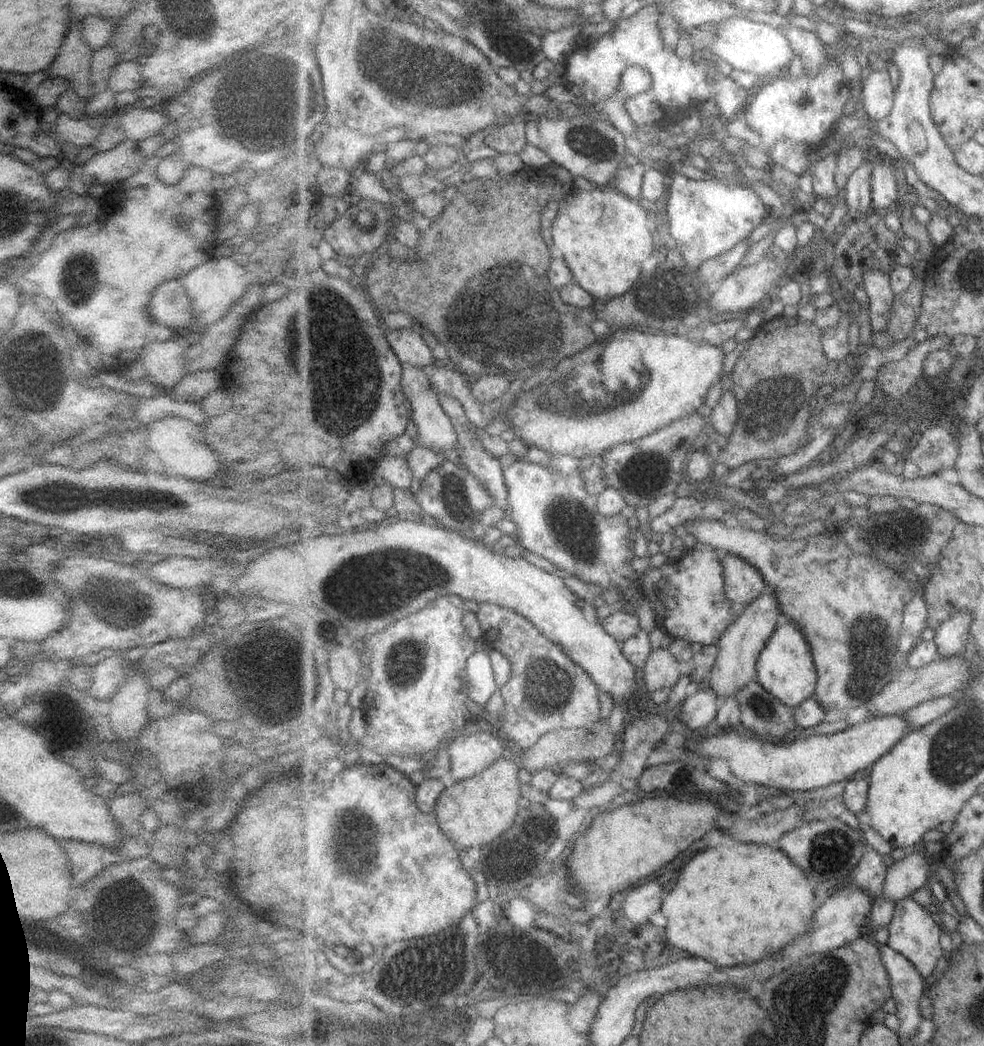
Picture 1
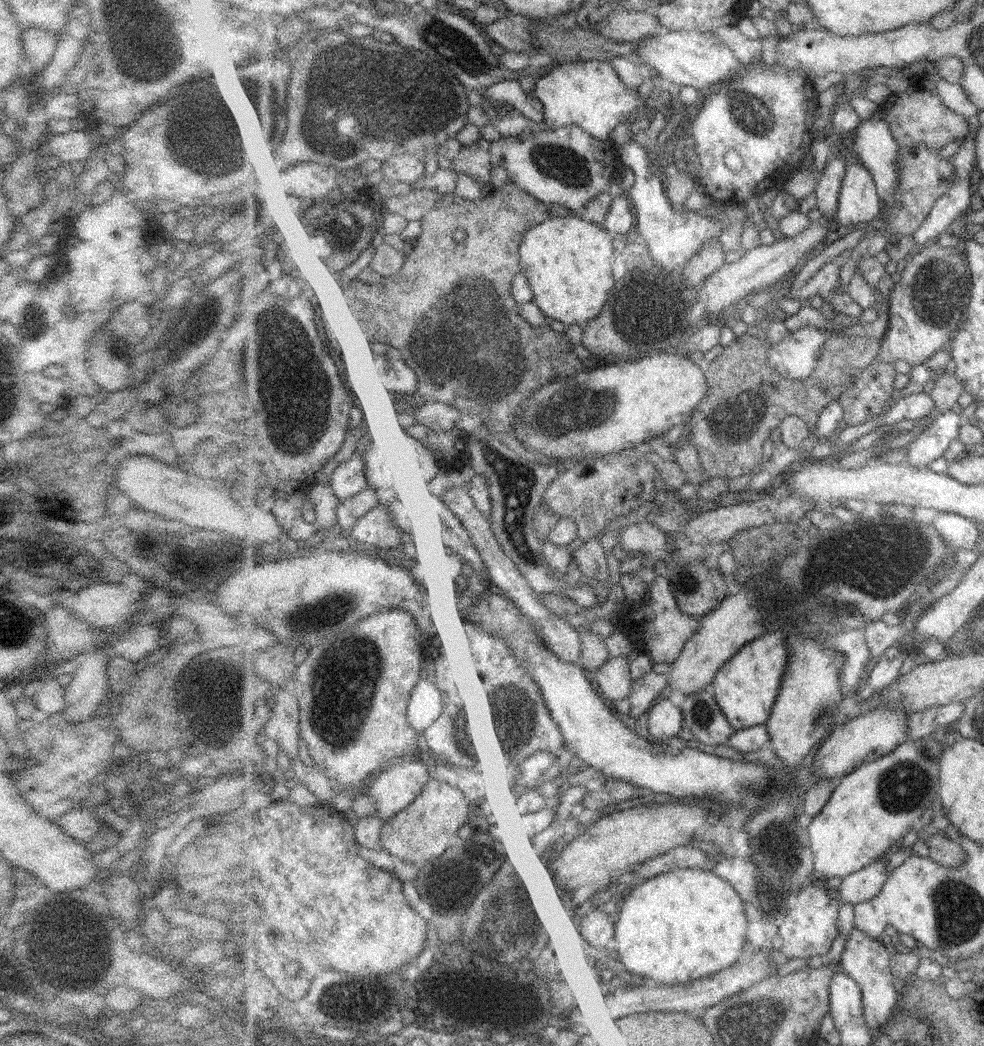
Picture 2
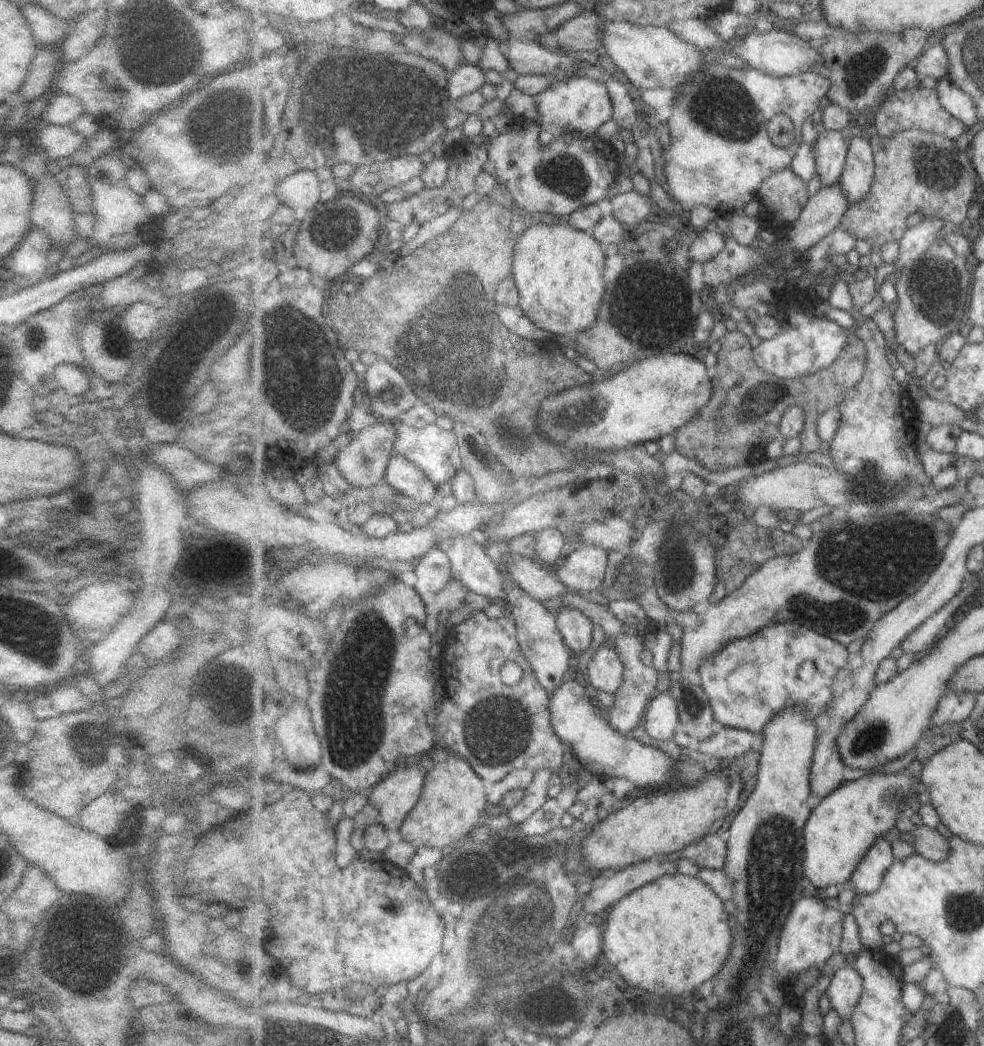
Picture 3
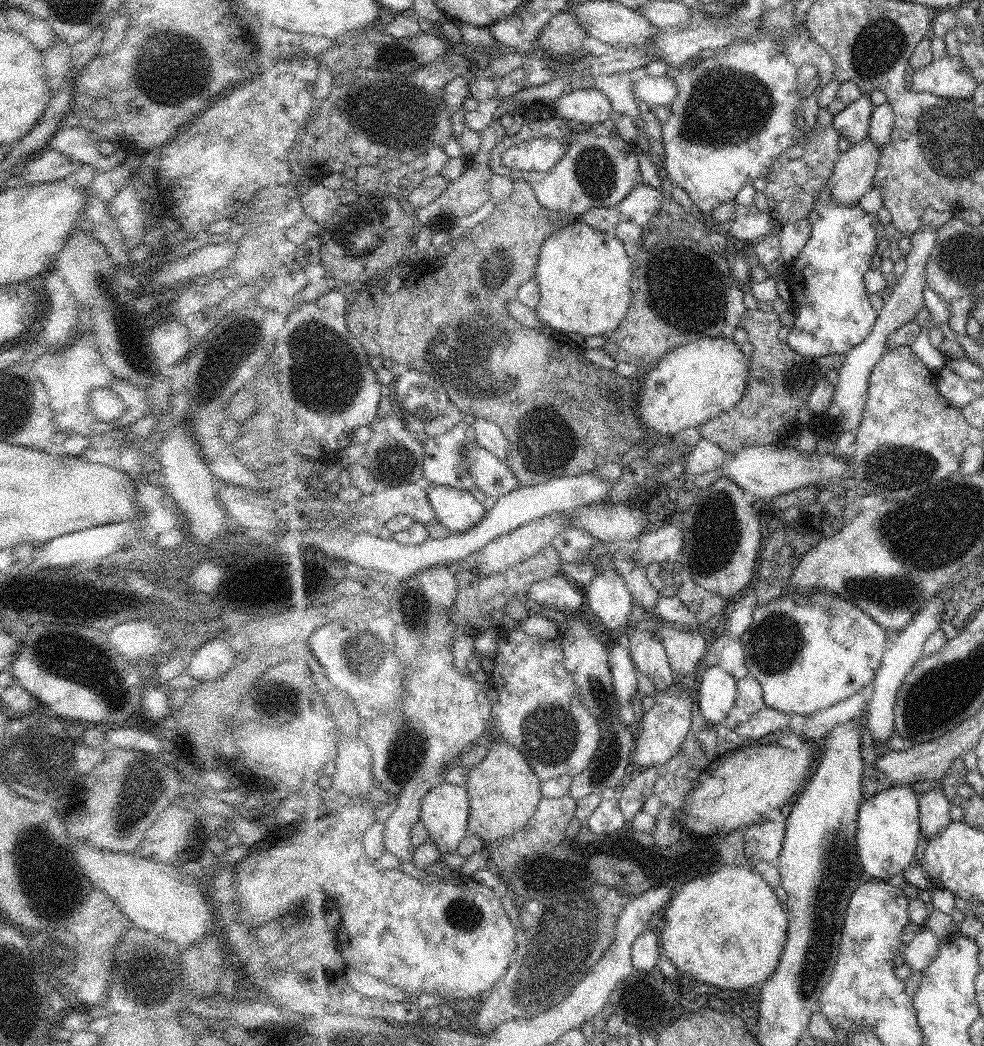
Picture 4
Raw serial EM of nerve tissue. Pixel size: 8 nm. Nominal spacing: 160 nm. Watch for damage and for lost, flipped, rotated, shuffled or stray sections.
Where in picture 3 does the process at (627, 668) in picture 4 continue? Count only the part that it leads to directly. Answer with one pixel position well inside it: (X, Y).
(576, 717)

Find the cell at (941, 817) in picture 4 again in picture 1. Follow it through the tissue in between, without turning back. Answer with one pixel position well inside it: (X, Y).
(904, 878)

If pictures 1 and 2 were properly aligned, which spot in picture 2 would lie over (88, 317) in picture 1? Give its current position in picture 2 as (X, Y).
(39, 339)

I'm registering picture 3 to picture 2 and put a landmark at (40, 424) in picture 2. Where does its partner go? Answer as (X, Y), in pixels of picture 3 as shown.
(42, 423)

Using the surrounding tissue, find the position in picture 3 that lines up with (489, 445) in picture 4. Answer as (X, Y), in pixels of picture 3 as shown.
(457, 443)

